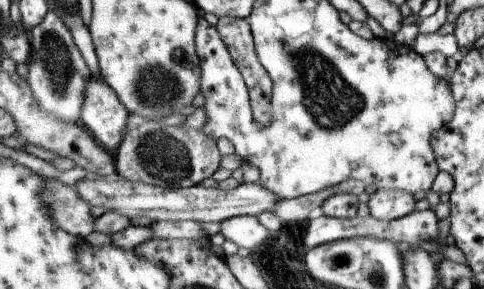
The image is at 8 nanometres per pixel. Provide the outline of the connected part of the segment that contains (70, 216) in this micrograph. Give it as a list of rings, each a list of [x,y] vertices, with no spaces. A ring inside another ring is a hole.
[[[50,180],[44,200],[52,210],[54,226],[60,226],[68,234],[85,237],[96,231],[96,219],[88,202],[78,198],[76,187],[62,184],[60,180]]]

